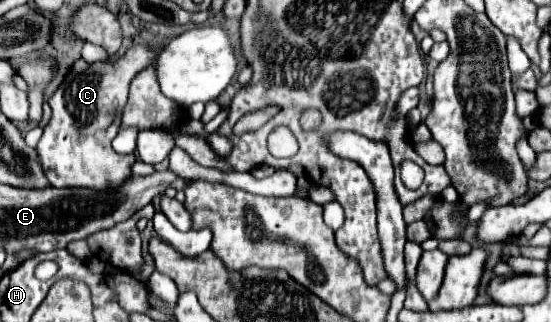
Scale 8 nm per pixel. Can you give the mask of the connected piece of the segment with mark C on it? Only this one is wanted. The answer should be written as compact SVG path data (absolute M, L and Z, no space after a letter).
M134 46L118 62L96 62L86 64L78 60L70 74L64 78L62 86L48 100L52 108L52 118L44 128L44 134L36 146L40 154L42 168L56 188L118 188L126 176L132 176L134 154L118 154L112 148L112 140L120 130L122 110L128 100L130 80L150 66L156 52L146 46Z

